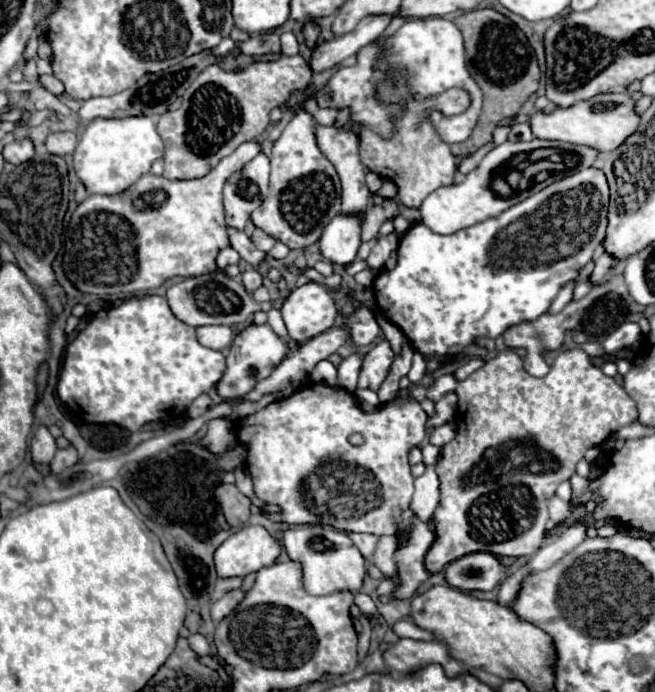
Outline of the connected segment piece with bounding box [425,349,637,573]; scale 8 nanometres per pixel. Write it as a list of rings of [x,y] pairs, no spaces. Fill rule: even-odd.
[[[505,349],[501,351],[495,359],[487,361],[481,369],[473,371],[465,381],[455,383],[455,393],[459,397],[457,403],[457,413],[455,413],[455,423],[457,423],[457,435],[451,443],[443,445],[443,459],[435,465],[437,475],[441,479],[441,501],[439,507],[435,509],[435,531],[437,531],[437,539],[431,545],[431,549],[425,555],[425,567],[429,573],[439,573],[443,571],[443,567],[467,553],[475,553],[475,551],[487,551],[493,555],[509,555],[509,557],[521,557],[521,555],[533,555],[545,537],[547,531],[547,521],[549,521],[549,513],[547,513],[547,503],[549,499],[555,495],[555,489],[561,481],[569,481],[575,475],[575,465],[583,459],[585,451],[589,447],[601,445],[611,433],[619,431],[621,427],[637,421],[637,405],[635,401],[625,393],[625,389],[621,385],[615,383],[613,377],[607,377],[599,367],[595,367],[591,363],[591,357],[583,351],[583,349],[569,349],[557,355],[557,359],[553,361],[553,365],[549,367],[549,373],[545,377],[531,377],[525,369],[523,369],[523,359],[513,351],[513,349]]]

